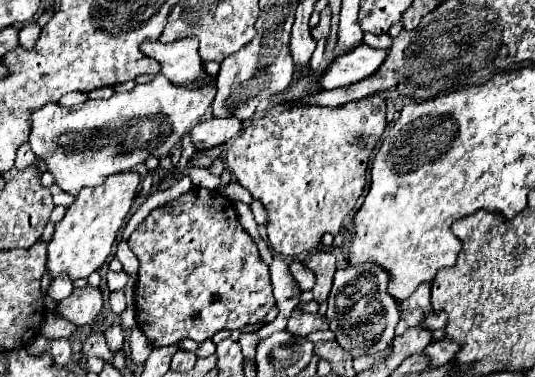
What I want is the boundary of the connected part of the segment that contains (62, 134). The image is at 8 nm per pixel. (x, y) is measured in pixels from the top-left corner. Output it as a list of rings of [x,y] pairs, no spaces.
[[[156,75],[148,85],[136,85],[132,91],[114,93],[110,99],[88,99],[76,107],[62,107],[48,103],[30,115],[32,151],[56,175],[56,185],[66,193],[78,195],[80,189],[100,185],[108,175],[130,171],[134,165],[144,163],[148,155],[164,157],[170,149],[190,131],[212,105],[216,95],[216,77],[204,77],[200,87],[174,87]]]

